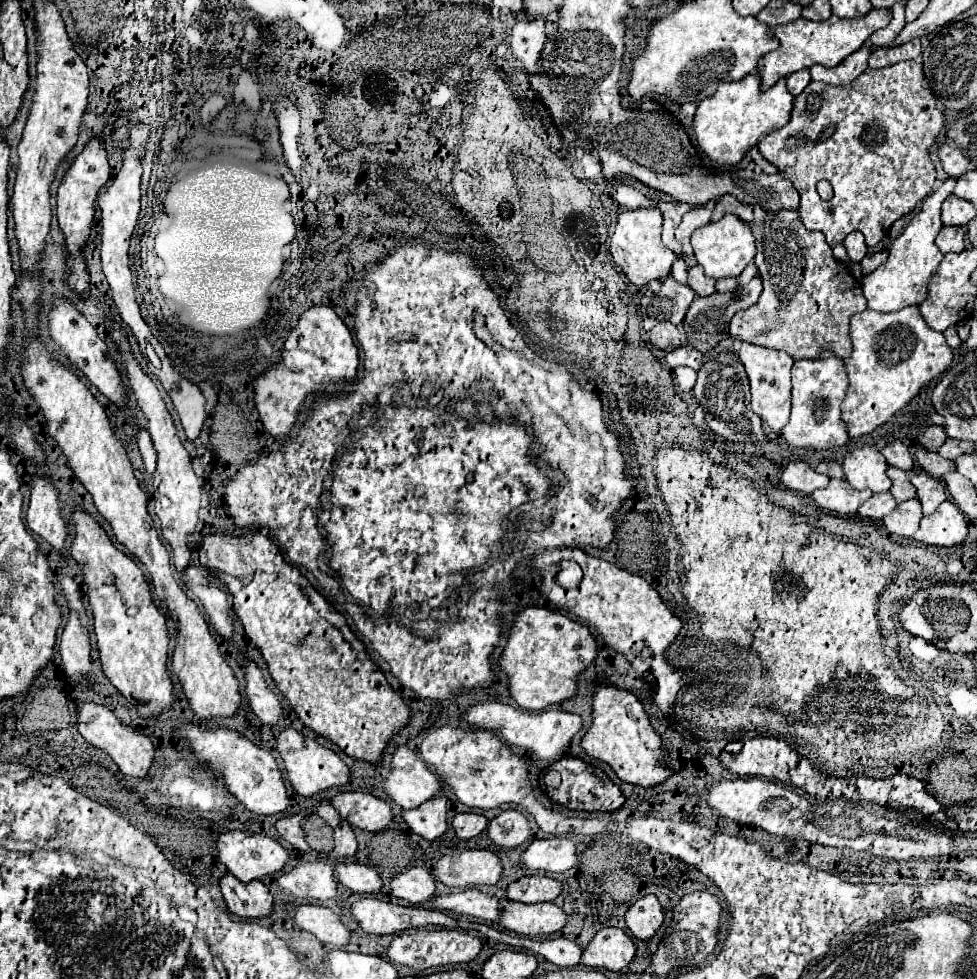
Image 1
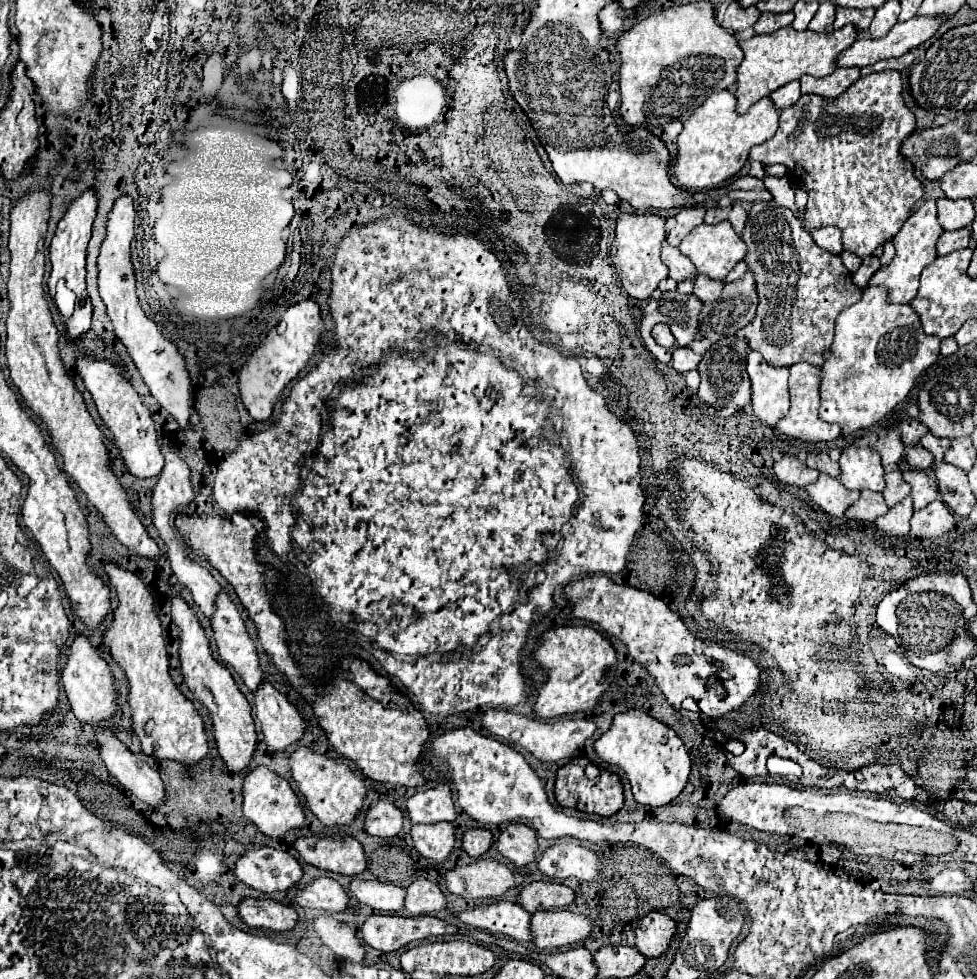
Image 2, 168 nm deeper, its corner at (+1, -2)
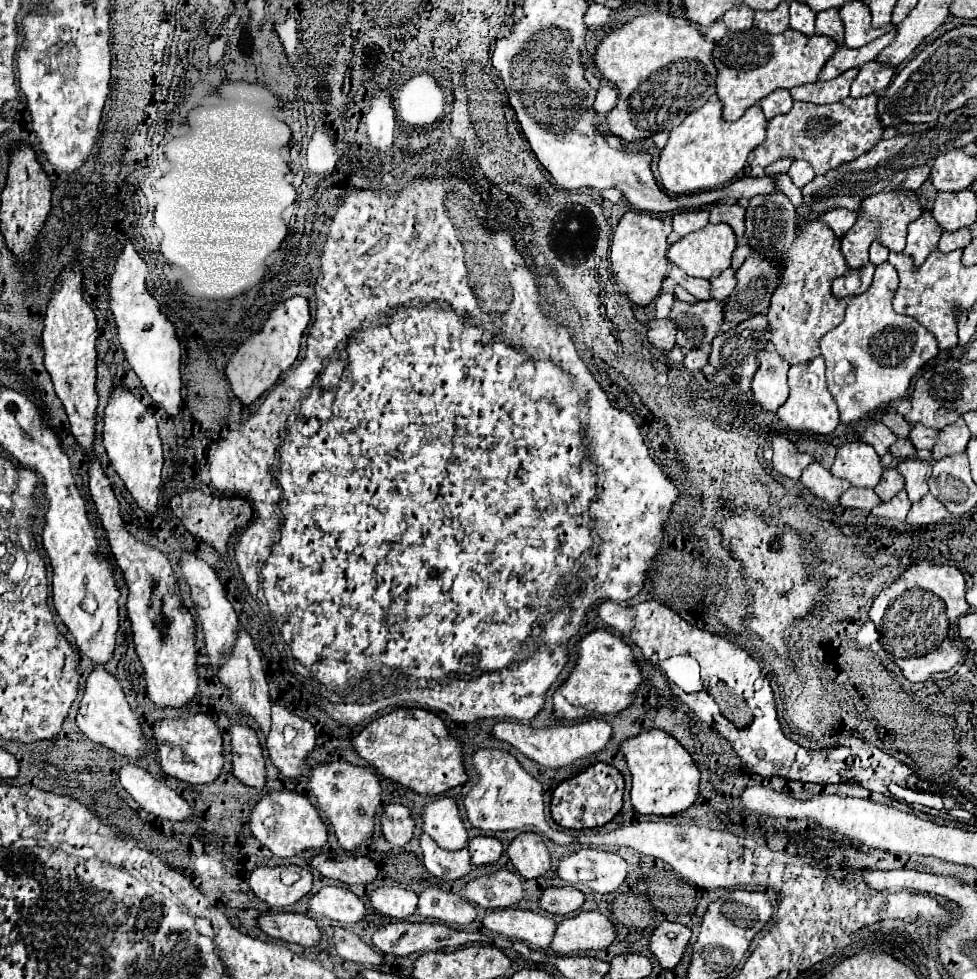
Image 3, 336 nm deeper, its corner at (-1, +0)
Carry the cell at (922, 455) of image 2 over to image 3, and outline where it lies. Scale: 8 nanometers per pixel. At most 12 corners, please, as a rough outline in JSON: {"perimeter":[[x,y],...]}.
{"perimeter":[[910,440],[892,444],[890,454],[896,458],[916,458]]}

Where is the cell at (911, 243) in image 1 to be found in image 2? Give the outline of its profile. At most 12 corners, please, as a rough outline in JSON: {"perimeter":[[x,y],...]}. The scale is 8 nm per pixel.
{"perimeter":[[926,200],[894,238],[896,256],[870,284],[910,304],[944,230]]}

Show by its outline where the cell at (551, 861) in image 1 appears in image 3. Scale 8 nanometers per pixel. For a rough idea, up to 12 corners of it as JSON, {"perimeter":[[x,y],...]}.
{"perimeter":[[598,848],[558,860],[556,874],[594,892],[616,892],[626,862]]}

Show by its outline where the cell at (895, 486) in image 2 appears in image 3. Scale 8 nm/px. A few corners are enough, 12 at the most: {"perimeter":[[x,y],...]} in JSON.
{"perimeter":[[896,468],[882,474],[876,494],[888,502],[904,488]]}

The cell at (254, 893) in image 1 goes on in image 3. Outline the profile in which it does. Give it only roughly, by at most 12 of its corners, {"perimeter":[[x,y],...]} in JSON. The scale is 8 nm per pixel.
{"perimeter":[[266,912],[258,926],[270,938],[302,946],[320,942],[312,918],[296,912]]}

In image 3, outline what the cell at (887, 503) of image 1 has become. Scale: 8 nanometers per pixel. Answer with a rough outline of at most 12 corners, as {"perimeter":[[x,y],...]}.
{"perimeter":[[850,486],[842,496],[844,508],[870,512],[882,500],[870,488]]}

